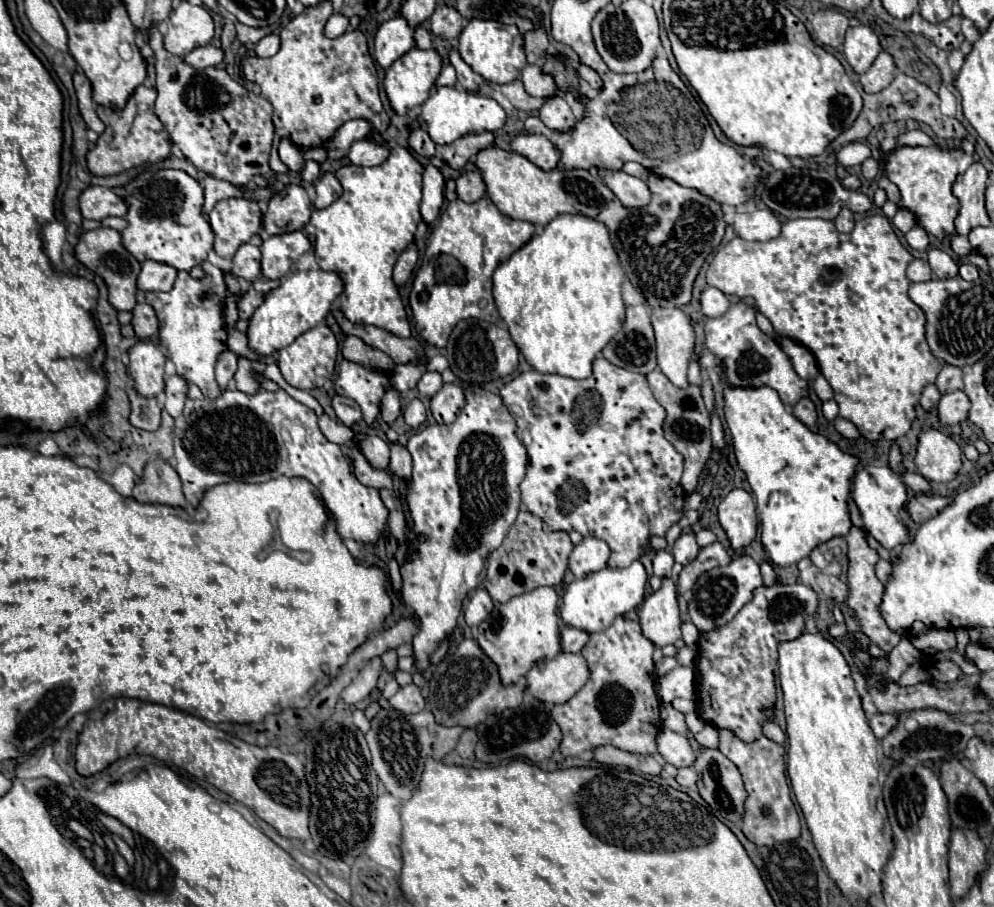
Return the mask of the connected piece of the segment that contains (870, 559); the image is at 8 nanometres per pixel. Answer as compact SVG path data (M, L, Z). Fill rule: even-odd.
M852 527L846 541L848 541L848 601L846 603L854 611L854 619L860 631L866 633L884 653L890 653L892 647L896 647L904 635L888 629L886 621L880 615L880 601L884 595L884 585L878 581L876 571L874 571L880 557L868 545L868 533L862 527Z

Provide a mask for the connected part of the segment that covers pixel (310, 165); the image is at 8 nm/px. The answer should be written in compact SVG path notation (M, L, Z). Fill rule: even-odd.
M306 161L304 171L302 171L302 179L304 181L316 181L320 175L320 163L318 161Z

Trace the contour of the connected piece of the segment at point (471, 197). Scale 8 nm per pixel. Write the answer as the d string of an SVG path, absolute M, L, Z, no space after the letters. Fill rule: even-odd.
M464 171L456 181L458 197L466 203L474 203L482 197L486 197L486 185L478 171Z

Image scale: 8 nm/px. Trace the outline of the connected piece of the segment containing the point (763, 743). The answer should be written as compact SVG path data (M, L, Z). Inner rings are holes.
M722 729L720 751L740 769L744 777L744 785L748 791L746 813L742 819L744 835L752 843L766 847L772 847L778 841L794 841L796 837L800 837L800 819L794 809L794 803L790 801L790 787L786 781L784 747L764 735L752 743L746 743L740 741L732 731Z

